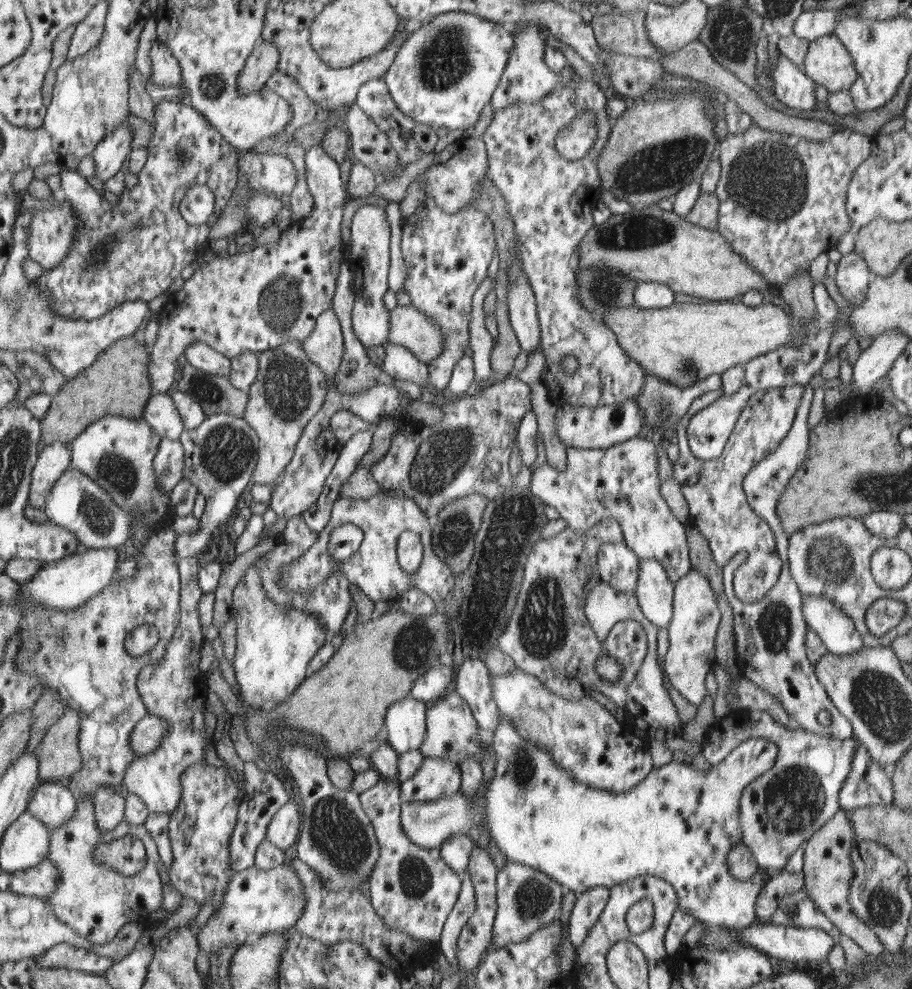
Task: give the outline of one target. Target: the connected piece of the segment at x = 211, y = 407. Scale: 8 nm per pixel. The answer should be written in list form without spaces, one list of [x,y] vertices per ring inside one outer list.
[[[188,362],[182,366],[182,378],[176,390],[190,394],[207,416],[234,414],[244,417],[248,390],[238,389],[224,376],[210,376],[198,371]]]

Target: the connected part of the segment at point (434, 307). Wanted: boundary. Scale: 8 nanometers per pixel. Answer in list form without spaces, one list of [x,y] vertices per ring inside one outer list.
[[[425,198],[403,223],[402,255],[408,267],[405,293],[410,294],[411,306],[425,312],[444,335],[444,352],[428,363],[429,382],[437,392],[447,393],[455,365],[470,346],[468,325],[472,320],[474,297],[486,279],[497,248],[494,231],[488,216],[473,205],[450,214],[432,198]]]

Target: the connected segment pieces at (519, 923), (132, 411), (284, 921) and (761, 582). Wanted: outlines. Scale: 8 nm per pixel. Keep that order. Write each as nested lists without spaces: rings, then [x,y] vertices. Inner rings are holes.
[[[507,862],[497,872],[497,913],[492,925],[494,932],[492,948],[500,949],[508,944],[524,942],[530,938],[530,934],[538,932],[544,926],[550,926],[552,920],[562,910],[565,893],[566,889],[544,871],[520,863]]]
[[[142,332],[120,338],[111,348],[104,350],[95,365],[67,380],[67,384],[52,396],[50,408],[42,420],[41,448],[58,440],[72,442],[88,425],[106,415],[140,419],[154,393],[149,362],[152,360],[146,353]]]
[[[283,863],[270,870],[260,870],[258,867],[252,866],[231,875],[228,889],[224,892],[222,908],[214,910],[208,922],[196,930],[196,939],[200,941],[200,948],[206,950],[207,956],[210,958],[220,949],[220,945],[234,945],[236,943],[236,945],[242,946],[257,936],[272,931],[288,930],[300,920],[304,908],[306,908],[306,895],[302,889],[302,881],[298,879],[296,871],[290,865]]]
[[[786,385],[772,387],[763,392],[756,391],[746,401],[722,454],[712,461],[696,458],[696,455],[692,454],[687,439],[687,428],[690,419],[700,409],[716,402],[724,394],[722,388],[696,398],[680,419],[672,436],[678,443],[680,452],[678,460],[673,464],[674,478],[684,494],[694,524],[709,540],[714,560],[723,567],[738,551],[748,552],[747,561],[740,565],[734,578],[735,594],[747,603],[762,599],[778,581],[782,559],[776,551],[774,532],[770,529],[768,521],[761,518],[748,502],[743,482],[751,469],[770,456],[788,434],[796,418],[804,387],[806,386]],[[685,482],[690,482],[692,486],[686,485]]]

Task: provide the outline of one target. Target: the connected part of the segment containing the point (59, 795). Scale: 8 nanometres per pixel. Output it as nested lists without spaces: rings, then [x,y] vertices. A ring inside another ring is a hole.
[[[60,782],[39,783],[34,797],[28,800],[27,810],[44,825],[60,828],[76,813],[76,797]]]

